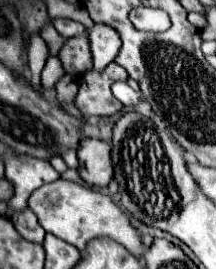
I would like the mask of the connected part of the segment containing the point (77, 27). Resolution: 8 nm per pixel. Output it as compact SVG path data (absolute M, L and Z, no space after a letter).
M56 18L54 20L54 28L64 36L64 38L74 38L74 36L80 36L86 32L84 24L80 22L72 22L68 18Z

